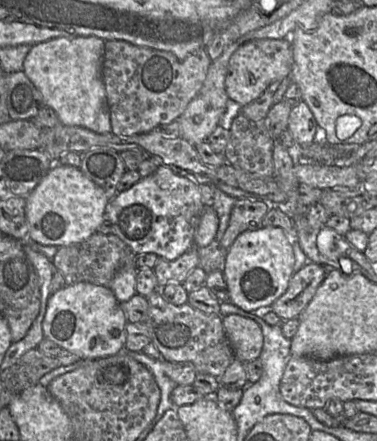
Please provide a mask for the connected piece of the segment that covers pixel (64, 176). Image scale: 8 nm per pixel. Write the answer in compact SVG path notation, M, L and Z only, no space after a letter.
M54 163L26 197L28 238L42 245L69 246L97 232L109 202L105 191L78 167Z

